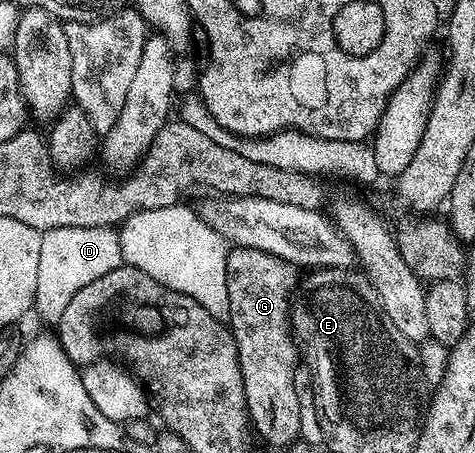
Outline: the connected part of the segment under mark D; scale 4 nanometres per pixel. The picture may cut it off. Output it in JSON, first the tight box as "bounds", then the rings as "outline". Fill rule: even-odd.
{"bounds":[35,228,123,323],"outline":[[[50,228],[41,232],[39,274],[36,277],[35,310],[56,323],[81,288],[123,264],[119,235],[115,228]]]}

